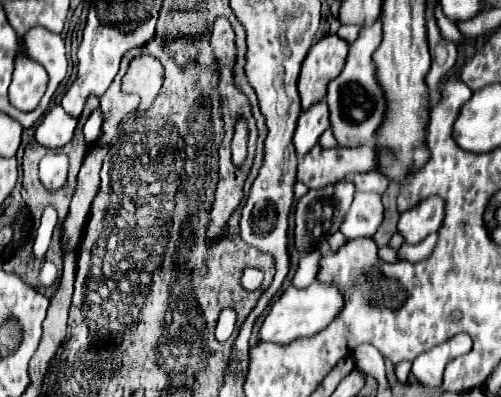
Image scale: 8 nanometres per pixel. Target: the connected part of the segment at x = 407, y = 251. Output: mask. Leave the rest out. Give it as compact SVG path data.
M432 233L432 235L428 235L422 243L418 243L418 245L408 245L408 243L404 243L398 251L396 251L396 257L398 259L408 259L408 261L422 261L422 259L426 259L430 253L432 253L432 249L434 249L434 245L436 245L436 233Z

